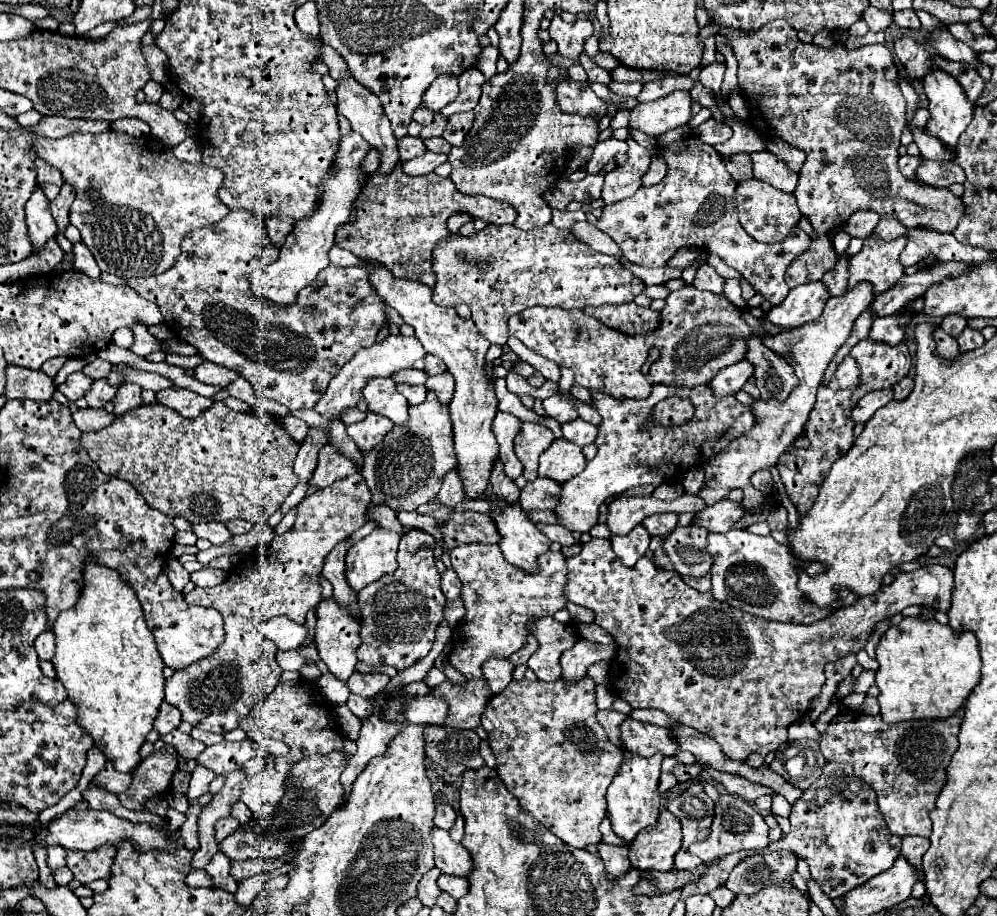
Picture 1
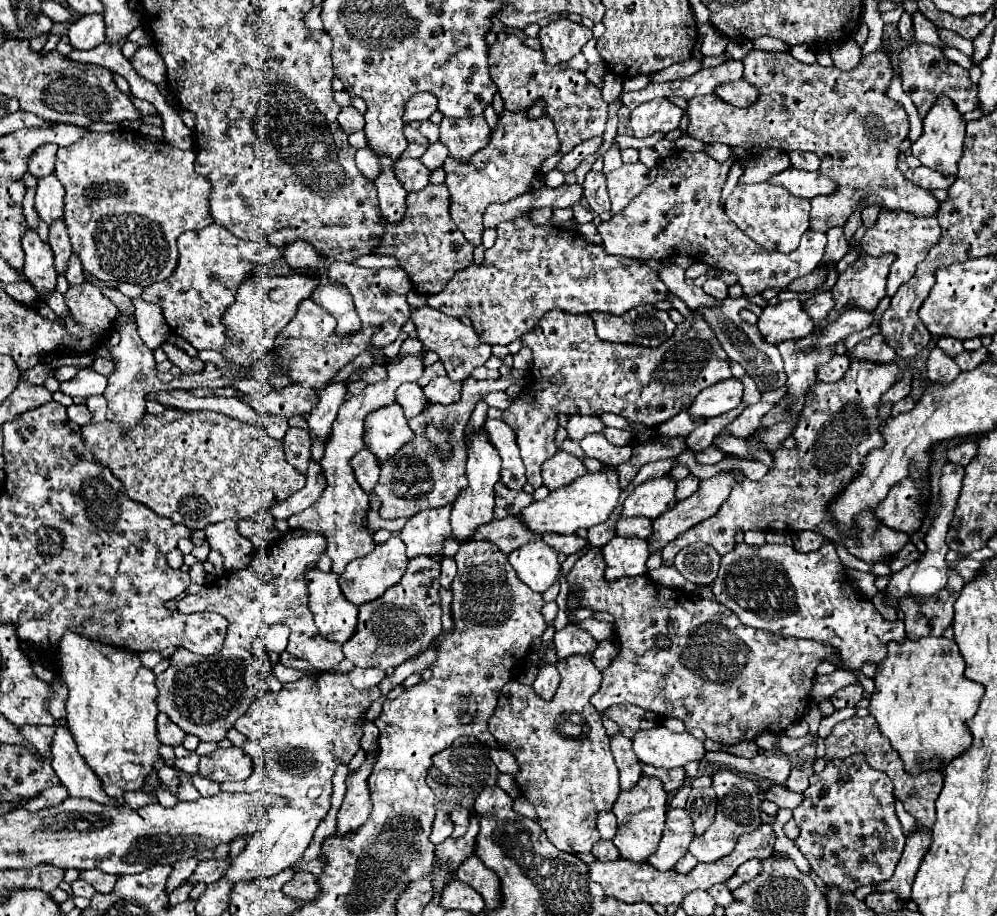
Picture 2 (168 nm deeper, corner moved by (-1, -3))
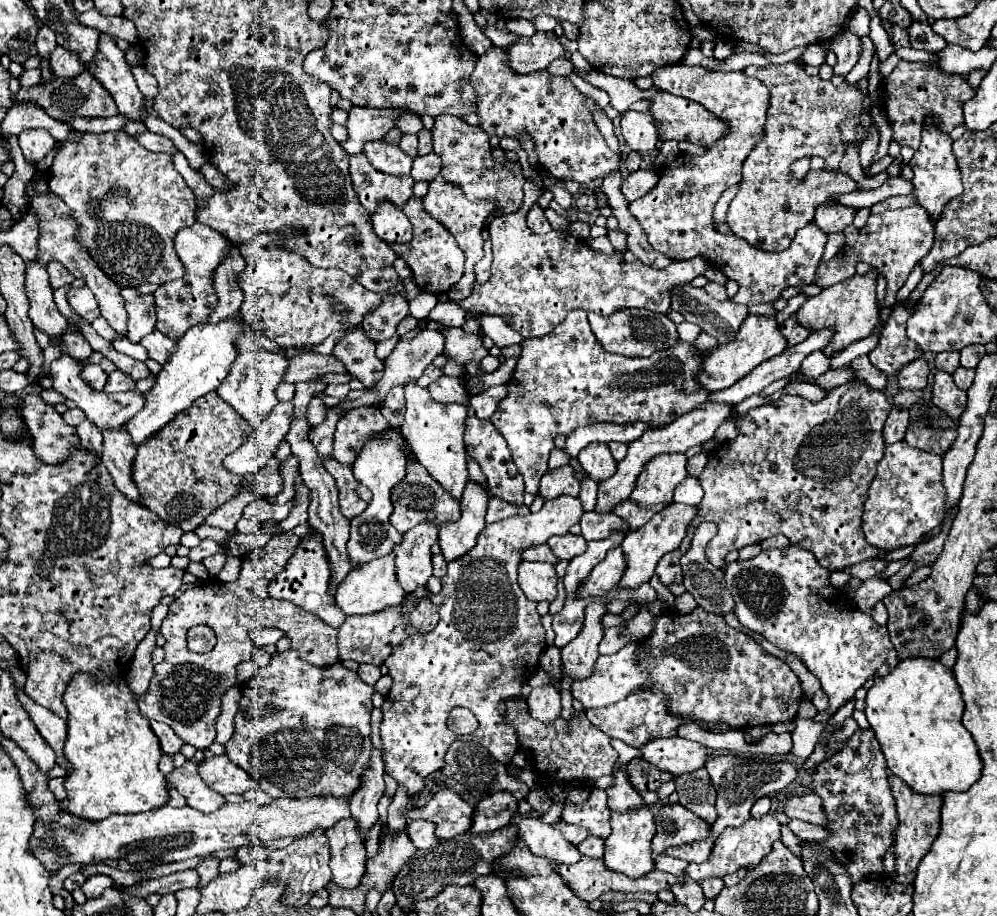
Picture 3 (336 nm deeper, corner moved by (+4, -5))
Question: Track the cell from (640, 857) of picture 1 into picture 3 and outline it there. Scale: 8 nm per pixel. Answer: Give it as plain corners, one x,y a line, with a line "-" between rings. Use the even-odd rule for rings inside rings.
682,804
662,806
656,816
656,836
652,840
652,852
658,856
668,848
692,844
708,836
708,824
696,814
688,812

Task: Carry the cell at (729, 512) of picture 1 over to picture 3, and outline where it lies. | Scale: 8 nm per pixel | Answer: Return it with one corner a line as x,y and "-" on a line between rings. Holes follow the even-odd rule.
856,378
840,388
826,390
826,396
820,402
784,394
770,404
750,410
744,420
736,420
740,430
738,438
708,454
708,464
698,478
700,486
704,488
704,498
698,506
698,516
688,526
684,542
676,552
662,556
660,564
656,566
656,574
662,584
682,582
678,560
690,548
694,530
700,526
700,522
714,522
718,526
718,534
706,546
706,556
716,568
724,566
724,556
730,550
740,550
746,544
762,542
776,534
784,534
790,544
814,552
820,566
832,572
864,560
882,558
886,552
882,548
872,548
864,540
862,512
868,488
876,476
876,466
884,456
886,444
882,438
882,428
888,412
890,404
886,402
886,396
868,386
866,380

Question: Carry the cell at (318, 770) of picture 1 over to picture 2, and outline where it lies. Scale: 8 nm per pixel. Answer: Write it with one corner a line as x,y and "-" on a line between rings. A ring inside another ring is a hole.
229,856
223,858
223,860
203,860
203,862
199,862
197,870
189,876
189,882
191,884
197,884
197,882
213,884
213,882
217,882
225,874
229,864
231,864

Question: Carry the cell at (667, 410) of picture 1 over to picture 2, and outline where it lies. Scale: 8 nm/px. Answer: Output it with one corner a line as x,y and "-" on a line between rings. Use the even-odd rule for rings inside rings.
563,310
545,314
541,326
533,330
533,334
525,334
521,342
533,350
533,398
515,398
513,404
503,410
503,420
517,434
521,458
527,468
527,482
533,488
543,484
541,466
557,452
557,446
553,446
557,414
594,416
613,412
629,422
659,426
689,408
701,390
731,378
729,356
721,350
713,330
709,330
709,324
699,314
695,314
693,320
683,320
669,342
657,348
643,348
643,354
637,354
633,346
601,342
589,314
569,314

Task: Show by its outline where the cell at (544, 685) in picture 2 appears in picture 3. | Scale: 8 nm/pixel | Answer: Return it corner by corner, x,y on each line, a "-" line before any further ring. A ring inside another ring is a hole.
546,684
540,688
532,688
526,702
530,708
530,716
534,716
536,720
550,724
560,716
560,692
554,686

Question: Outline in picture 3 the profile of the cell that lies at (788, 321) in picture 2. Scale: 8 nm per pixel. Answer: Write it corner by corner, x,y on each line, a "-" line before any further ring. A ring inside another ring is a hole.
750,314
744,320
744,324
740,326
740,332
734,340
730,340
726,344
718,344
718,348
714,352
704,352
704,370
702,370
702,374
698,374
698,382
710,392
730,388
734,382
744,378
750,370
754,370
764,360
784,352
786,346
788,346
788,340
784,340
776,318

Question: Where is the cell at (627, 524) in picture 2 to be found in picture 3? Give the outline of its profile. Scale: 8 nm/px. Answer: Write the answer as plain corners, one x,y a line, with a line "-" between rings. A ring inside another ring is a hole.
584,512
580,518
580,526
582,526
582,536
586,540
604,540
608,538
612,532
616,532
616,528
628,528
628,524
624,524
624,520
620,520
616,514
612,512

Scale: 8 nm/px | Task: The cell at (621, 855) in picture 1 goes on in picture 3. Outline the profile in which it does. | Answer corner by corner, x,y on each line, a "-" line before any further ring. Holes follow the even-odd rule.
588,836
580,846
578,850
584,854
584,856
590,856
590,858
602,858
604,856
604,840
602,838
596,838
596,836

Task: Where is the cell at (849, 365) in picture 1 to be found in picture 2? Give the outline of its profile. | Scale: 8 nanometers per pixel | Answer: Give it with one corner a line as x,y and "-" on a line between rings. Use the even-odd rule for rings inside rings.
833,356
829,362
817,366
817,378
823,382
837,382
849,368
849,356

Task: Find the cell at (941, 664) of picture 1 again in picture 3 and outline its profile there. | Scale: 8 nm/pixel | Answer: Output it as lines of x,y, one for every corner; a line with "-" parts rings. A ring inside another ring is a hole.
904,658
886,676
874,676
864,712
876,732
888,768
914,792
964,792
980,778
978,748
960,722
964,712
960,686
940,658

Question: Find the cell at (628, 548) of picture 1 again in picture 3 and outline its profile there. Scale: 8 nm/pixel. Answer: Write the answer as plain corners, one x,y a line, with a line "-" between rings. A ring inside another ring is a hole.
612,548
608,556
594,566
590,576
584,580
580,594
582,596
604,596
608,590
620,584
620,576
624,574
626,560
622,548

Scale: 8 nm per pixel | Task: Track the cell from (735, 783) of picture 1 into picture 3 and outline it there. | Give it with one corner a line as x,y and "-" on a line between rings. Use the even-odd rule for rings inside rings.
816,794
788,796
784,802
784,814
788,818
800,818
810,824
824,824
826,818
822,814
822,800

